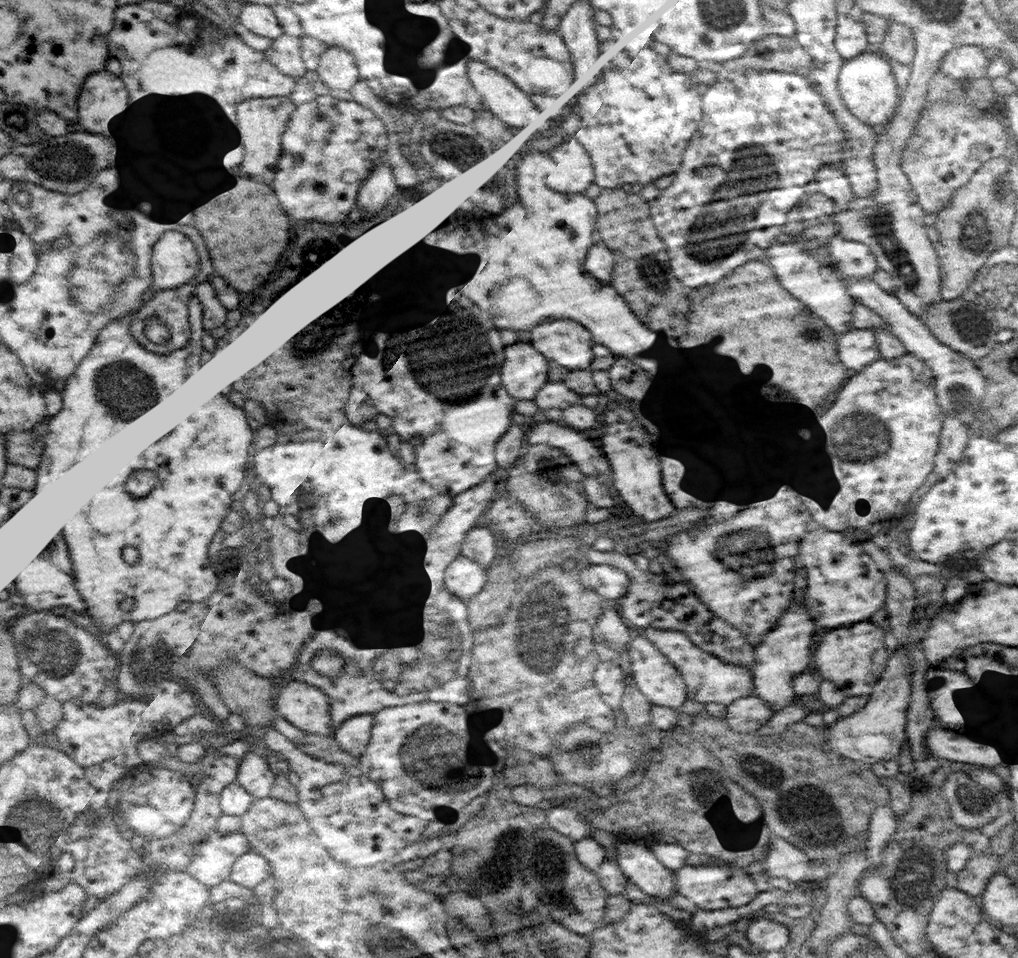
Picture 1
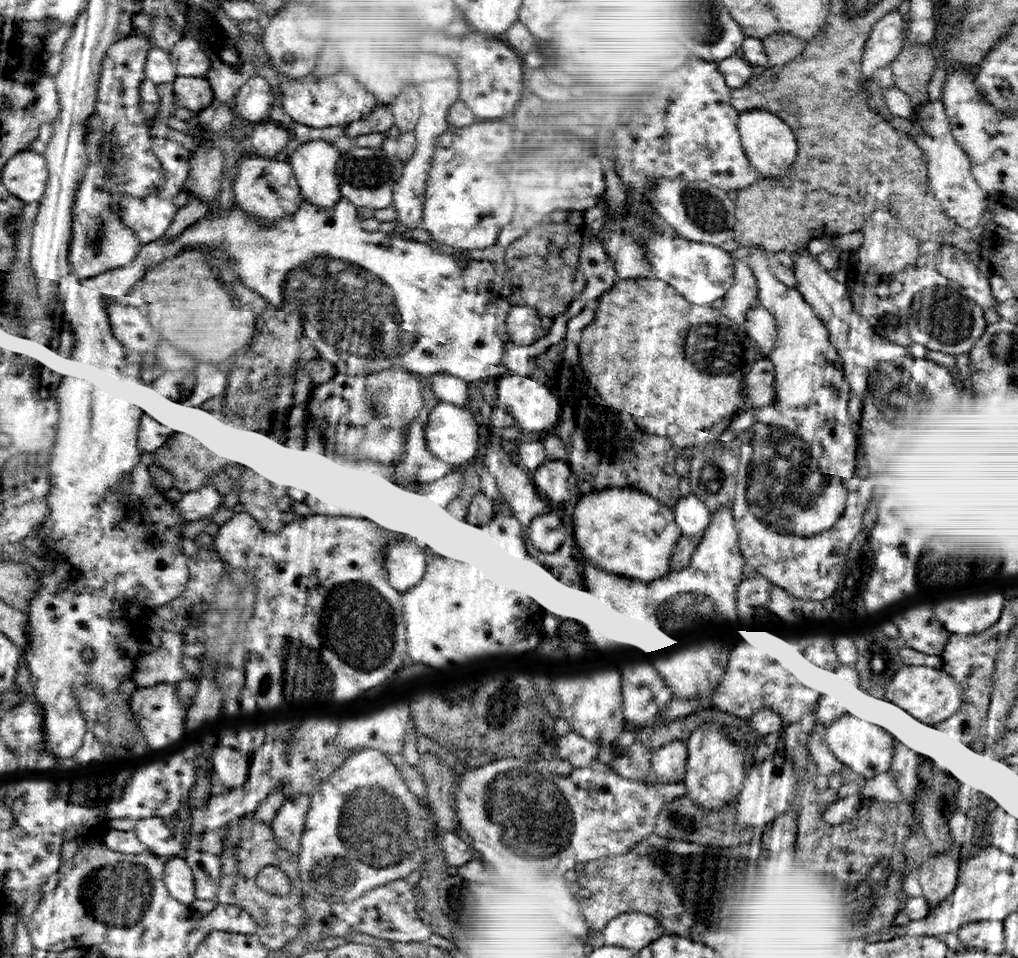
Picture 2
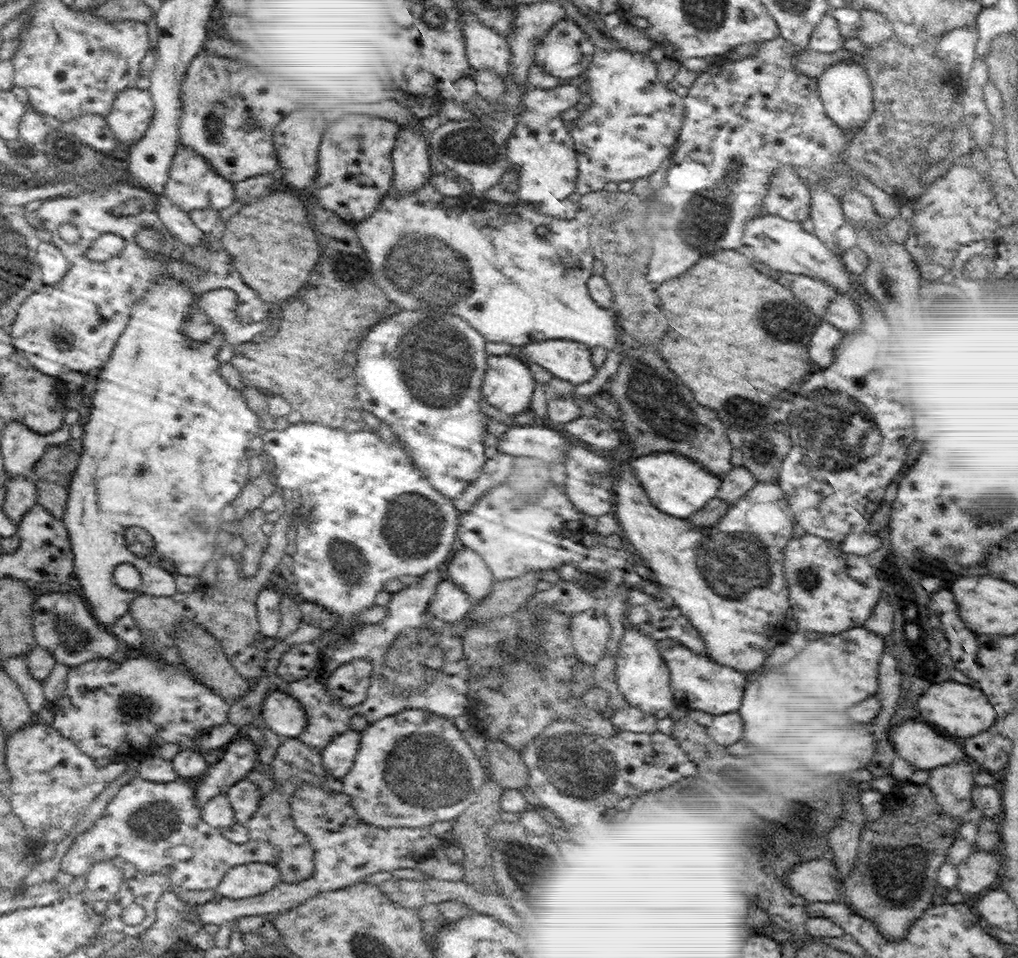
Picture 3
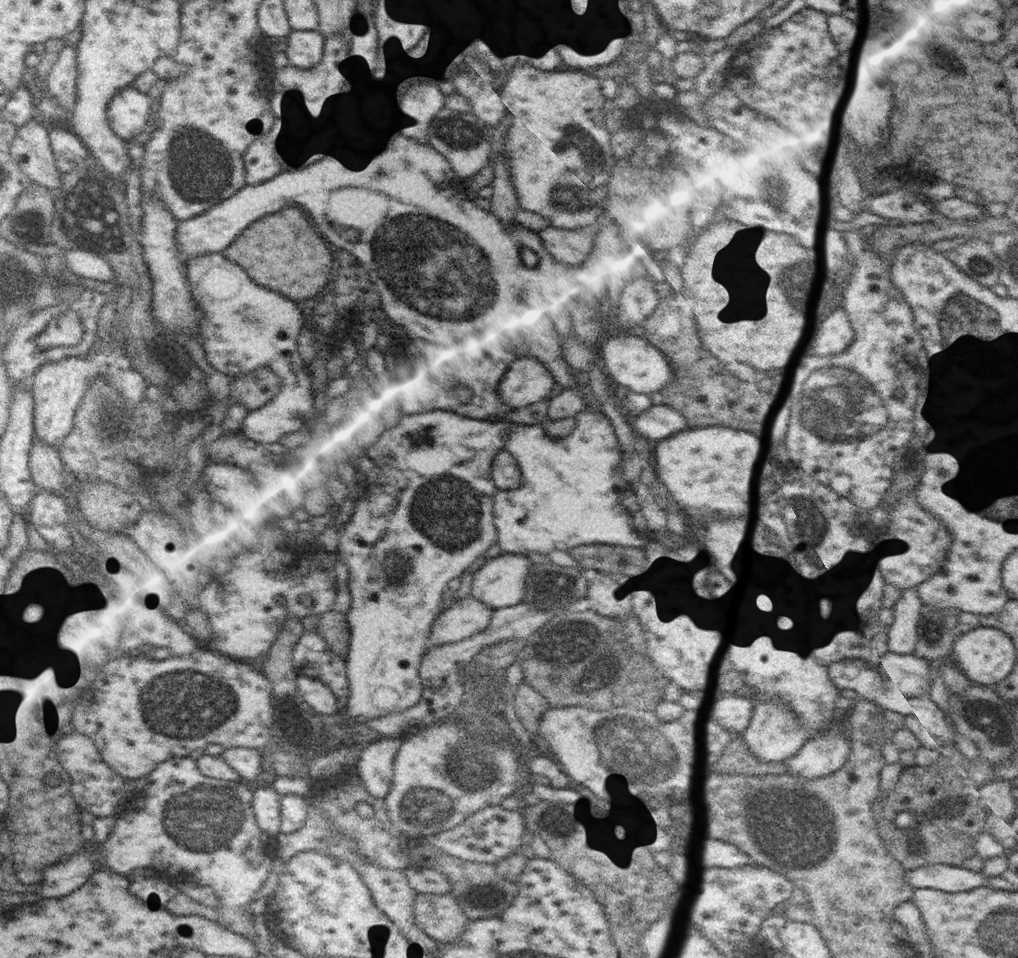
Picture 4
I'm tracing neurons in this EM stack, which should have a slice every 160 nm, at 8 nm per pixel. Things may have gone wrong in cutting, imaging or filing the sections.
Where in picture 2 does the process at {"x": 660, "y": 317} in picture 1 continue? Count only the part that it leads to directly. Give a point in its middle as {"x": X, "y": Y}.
{"x": 547, "y": 266}

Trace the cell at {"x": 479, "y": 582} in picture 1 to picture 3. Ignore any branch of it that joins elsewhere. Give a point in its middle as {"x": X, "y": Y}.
{"x": 450, "y": 604}

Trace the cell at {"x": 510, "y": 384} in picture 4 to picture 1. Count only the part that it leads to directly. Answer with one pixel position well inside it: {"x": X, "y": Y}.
{"x": 524, "y": 372}

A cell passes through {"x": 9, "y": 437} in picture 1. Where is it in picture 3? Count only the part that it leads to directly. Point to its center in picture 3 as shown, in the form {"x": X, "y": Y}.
{"x": 57, "y": 466}

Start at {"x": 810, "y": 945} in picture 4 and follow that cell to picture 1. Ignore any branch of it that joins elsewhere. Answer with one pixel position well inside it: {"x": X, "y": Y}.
{"x": 766, "y": 935}

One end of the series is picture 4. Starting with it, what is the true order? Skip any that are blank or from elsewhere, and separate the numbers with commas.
4, 2, 3, 1

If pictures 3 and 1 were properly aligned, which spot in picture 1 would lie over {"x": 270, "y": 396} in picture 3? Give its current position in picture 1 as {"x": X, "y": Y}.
{"x": 264, "y": 412}

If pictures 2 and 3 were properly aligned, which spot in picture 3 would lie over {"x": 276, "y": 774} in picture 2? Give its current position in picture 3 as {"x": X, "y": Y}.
{"x": 325, "y": 719}

